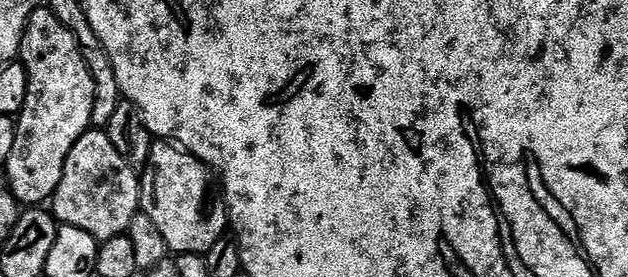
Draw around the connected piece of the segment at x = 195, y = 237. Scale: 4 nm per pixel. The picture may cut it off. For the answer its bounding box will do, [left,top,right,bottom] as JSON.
[140,140,228,256]

